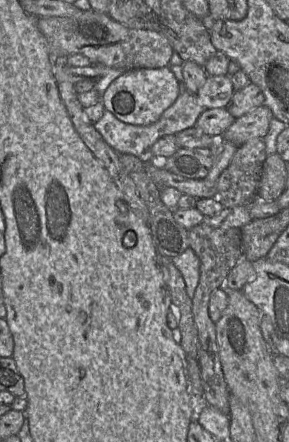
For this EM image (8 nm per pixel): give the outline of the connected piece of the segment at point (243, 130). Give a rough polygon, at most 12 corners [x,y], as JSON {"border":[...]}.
{"border":[[263,104],[237,118],[222,137],[237,147],[264,139],[273,117]]}

